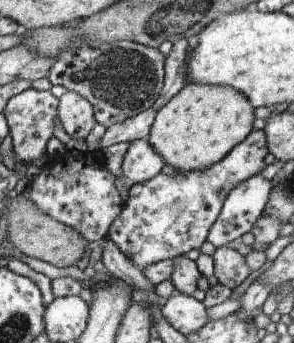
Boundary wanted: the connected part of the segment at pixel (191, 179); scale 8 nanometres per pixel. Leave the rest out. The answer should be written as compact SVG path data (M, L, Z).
M253 130L219 162L215 162L215 164L211 164L211 166L207 166L203 170L176 170L173 175L161 173L149 182L133 184L128 191L128 200L122 214L119 214L114 226L111 226L109 238L121 248L121 252L125 254L128 260L131 260L135 266L140 267L142 270L145 270L151 264L157 264L157 262L187 254L191 249L197 250L197 248L201 248L203 241L206 240L209 227L215 222L219 214L227 192L231 188L235 188L237 184L247 180L249 176L259 174L266 166L263 158L267 153L263 130Z

